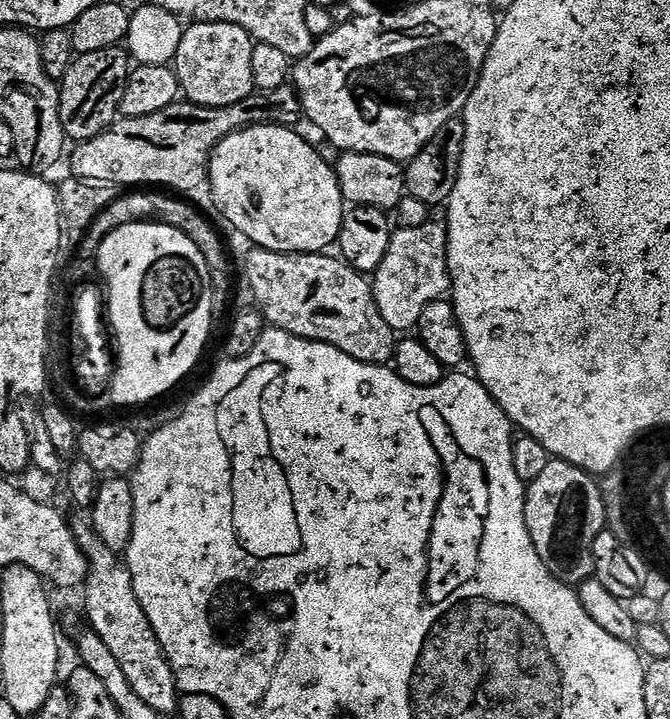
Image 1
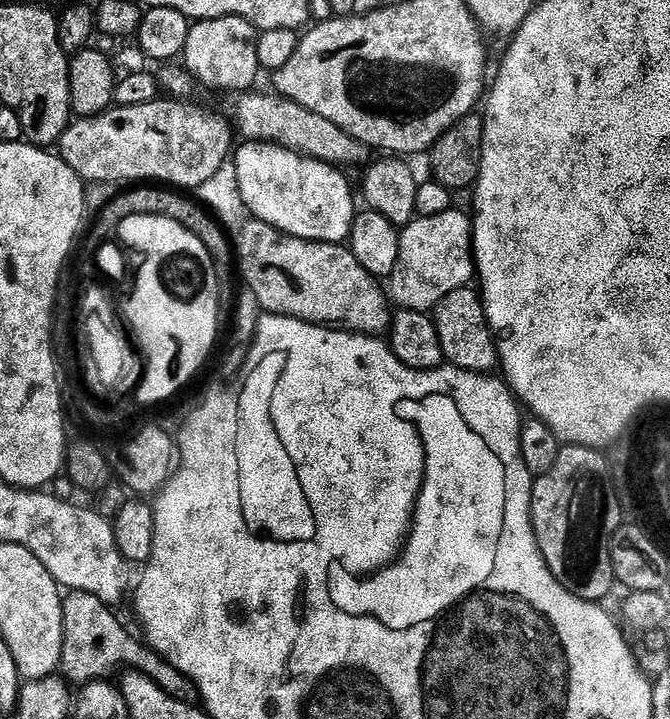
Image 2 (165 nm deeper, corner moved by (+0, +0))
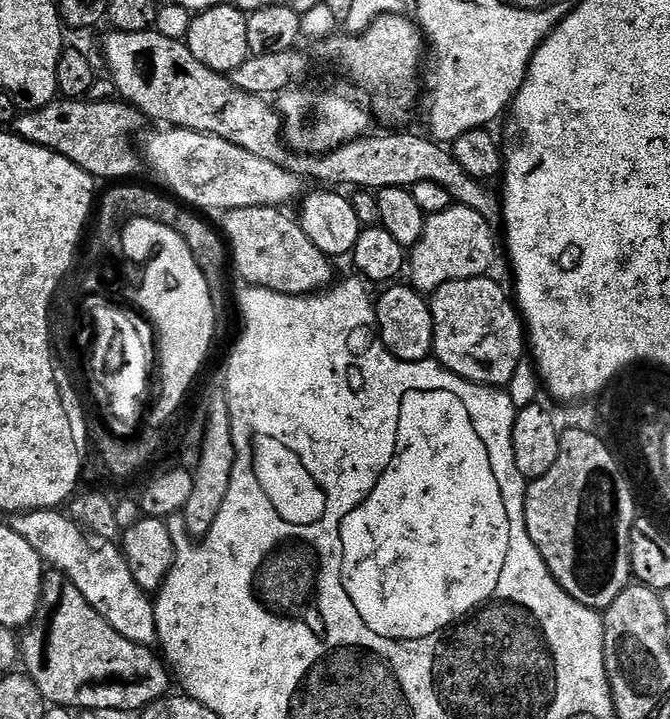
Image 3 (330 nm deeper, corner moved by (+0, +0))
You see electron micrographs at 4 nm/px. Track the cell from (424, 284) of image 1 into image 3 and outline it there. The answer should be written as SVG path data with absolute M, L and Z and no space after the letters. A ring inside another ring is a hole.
M458 203L442 210L442 214L427 217L422 238L418 238L406 260L406 276L409 276L411 287L421 294L431 294L446 286L446 282L462 282L462 278L478 278L491 273L492 259L496 256L496 236L497 233L488 225L486 218L478 214L478 210L470 210Z

